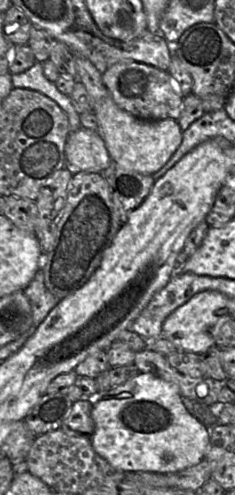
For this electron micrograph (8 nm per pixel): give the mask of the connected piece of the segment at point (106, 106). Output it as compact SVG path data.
M74 53L77 78L91 98L92 112L99 122L99 134L105 143L110 158L123 168L153 175L160 170L177 150L182 141L182 130L174 119L158 121L141 120L120 109L102 81L102 73L84 56Z

